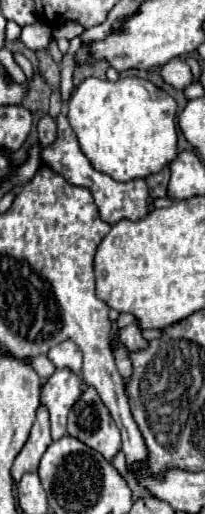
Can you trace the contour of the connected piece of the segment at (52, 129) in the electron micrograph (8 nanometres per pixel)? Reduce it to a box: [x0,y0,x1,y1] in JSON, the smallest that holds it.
[38,115,56,145]

